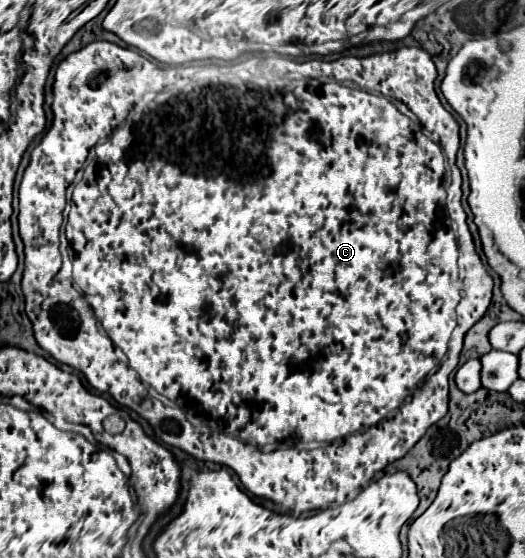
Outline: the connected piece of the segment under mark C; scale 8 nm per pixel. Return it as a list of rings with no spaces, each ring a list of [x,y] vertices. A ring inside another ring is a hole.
[[[96,40],[96,42],[90,42],[90,44],[88,44],[88,46],[84,46],[84,48],[82,48],[82,50],[78,50],[78,52],[74,52],[74,54],[70,54],[70,56],[66,56],[66,58],[64,58],[64,60],[62,60],[62,62],[60,62],[60,64],[58,64],[58,68],[56,68],[56,74],[54,74],[54,84],[52,84],[52,114],[54,114],[54,120],[52,120],[52,126],[50,126],[50,130],[48,130],[48,132],[46,132],[46,134],[44,134],[44,138],[42,138],[42,142],[40,142],[40,144],[38,144],[38,146],[36,146],[36,148],[34,148],[34,150],[32,150],[32,158],[30,158],[30,164],[28,164],[28,168],[26,168],[26,172],[24,172],[24,178],[22,178],[22,184],[20,184],[20,214],[18,214],[18,230],[20,230],[20,238],[22,238],[22,242],[24,242],[24,274],[22,274],[22,292],[24,292],[24,298],[26,298],[26,316],[28,316],[28,318],[30,318],[30,322],[32,322],[32,328],[34,328],[34,338],[36,338],[36,342],[38,342],[38,344],[40,344],[40,348],[42,348],[42,350],[46,350],[46,352],[48,352],[48,354],[50,354],[50,356],[52,356],[52,358],[54,358],[54,360],[58,360],[58,362],[60,362],[60,364],[66,364],[66,366],[70,366],[70,368],[74,368],[74,370],[78,370],[78,372],[82,372],[82,374],[84,374],[84,376],[86,376],[86,380],[88,380],[88,384],[90,384],[90,386],[92,386],[92,388],[96,388],[96,390],[98,390],[98,392],[108,392],[108,394],[110,394],[110,396],[112,396],[112,398],[114,398],[114,400],[116,400],[116,402],[118,402],[118,404],[122,404],[122,406],[126,406],[126,408],[130,408],[130,410],[134,410],[134,412],[136,412],[136,414],[140,414],[140,416],[142,416],[142,418],[144,418],[144,420],[148,420],[148,424],[150,424],[150,426],[152,426],[152,430],[154,430],[154,436],[156,436],[156,438],[160,438],[160,440],[162,440],[162,442],[164,442],[164,444],[168,444],[168,446],[174,446],[174,448],[180,448],[180,450],[184,450],[184,452],[186,452],[186,454],[190,454],[190,456],[194,456],[194,458],[196,458],[196,460],[204,460],[204,462],[216,462],[216,464],[222,464],[222,466],[228,466],[228,468],[232,468],[232,470],[234,470],[234,472],[236,472],[236,474],[238,474],[238,478],[240,478],[240,480],[242,480],[242,484],[244,484],[244,488],[246,488],[246,490],[248,490],[248,492],[252,492],[252,494],[254,494],[254,496],[260,496],[260,498],[268,498],[268,500],[272,500],[272,502],[276,502],[276,504],[284,504],[284,506],[286,506],[286,508],[288,508],[288,510],[292,510],[292,512],[296,512],[296,514],[300,514],[300,512],[308,512],[308,510],[322,510],[322,508],[330,508],[330,506],[336,506],[336,504],[342,504],[342,502],[346,502],[346,500],[348,500],[348,498],[352,498],[352,496],[354,496],[354,494],[356,494],[356,492],[358,492],[358,490],[360,490],[360,488],[362,488],[362,486],[366,486],[366,484],[368,484],[368,482],[370,482],[370,480],[372,480],[372,478],[374,478],[374,474],[376,474],[376,472],[380,472],[380,470],[384,470],[384,468],[386,468],[386,466],[388,466],[388,464],[392,464],[392,462],[396,462],[396,460],[400,460],[400,458],[402,458],[402,456],[404,456],[404,454],[406,454],[406,452],[408,452],[408,450],[410,450],[410,448],[412,448],[412,446],[414,446],[414,444],[416,444],[416,442],[418,442],[418,440],[420,440],[420,438],[422,438],[422,436],[424,436],[424,432],[426,432],[426,430],[428,430],[428,428],[430,428],[430,426],[432,426],[432,424],[436,424],[436,422],[438,422],[438,420],[440,420],[440,418],[442,418],[442,416],[444,416],[444,414],[446,414],[446,412],[448,412],[448,380],[446,380],[446,378],[448,378],[448,376],[450,376],[450,372],[452,372],[452,370],[454,370],[454,368],[456,368],[456,366],[458,366],[458,364],[459,364],[459,360],[460,360],[460,359],[459,359],[459,358],[460,358],[460,350],[462,350],[462,348],[463,348],[463,341],[464,341],[464,336],[465,336],[465,334],[466,334],[466,332],[468,332],[468,330],[470,330],[470,328],[472,328],[472,326],[474,326],[474,324],[476,324],[476,322],[478,322],[478,320],[480,320],[480,318],[482,318],[482,316],[484,316],[484,312],[486,312],[486,308],[488,308],[488,304],[490,304],[490,298],[492,298],[492,286],[494,286],[494,282],[492,282],[492,278],[490,278],[490,274],[488,274],[488,272],[486,272],[486,268],[484,268],[484,266],[482,266],[482,262],[480,262],[480,256],[478,256],[478,254],[476,254],[476,250],[474,250],[474,242],[472,242],[472,236],[470,236],[470,230],[468,230],[468,226],[466,226],[466,224],[462,224],[462,226],[460,226],[460,228],[458,228],[458,244],[456,244],[456,238],[454,238],[454,232],[452,232],[452,228],[450,228],[450,220],[448,220],[448,216],[446,216],[446,204],[444,204],[444,200],[446,200],[446,192],[462,192],[462,190],[460,190],[460,186],[462,186],[462,176],[460,176],[460,170],[458,170],[458,168],[456,168],[456,152],[458,152],[458,146],[460,146],[460,136],[458,136],[458,124],[456,124],[456,120],[454,120],[454,118],[452,118],[452,114],[450,114],[450,112],[446,112],[446,110],[444,110],[444,106],[442,106],[442,104],[440,104],[440,100],[438,100],[438,96],[436,96],[436,90],[434,90],[434,80],[436,80],[436,66],[434,66],[434,62],[432,62],[432,58],[430,58],[430,56],[428,56],[428,52],[426,52],[426,50],[422,50],[422,48],[400,48],[400,50],[394,50],[394,52],[384,52],[384,54],[376,54],[376,56],[368,56],[368,58],[356,58],[356,56],[344,56],[344,58],[338,58],[338,60],[334,60],[334,62],[324,62],[324,60],[316,60],[316,59],[310,59],[310,60],[308,60],[308,61],[305,61],[305,62],[302,62],[302,64],[300,64],[300,62],[298,62],[298,61],[297,61],[297,60],[295,60],[295,59],[293,59],[293,60],[292,60],[292,59],[291,59],[291,58],[288,58],[288,57],[282,57],[282,56],[277,56],[277,58],[276,58],[276,56],[270,56],[270,57],[269,57],[269,58],[268,58],[268,57],[267,57],[267,56],[261,56],[261,60],[260,60],[260,59],[259,59],[259,58],[258,58],[258,57],[256,57],[256,56],[251,56],[251,57],[249,57],[249,58],[248,58],[248,59],[247,59],[247,60],[245,60],[245,62],[244,62],[244,61],[241,61],[241,62],[239,62],[239,64],[235,64],[235,63],[231,63],[231,64],[229,64],[229,65],[227,65],[227,64],[221,64],[221,65],[218,65],[218,64],[213,64],[213,67],[212,67],[212,65],[189,65],[189,66],[173,66],[173,67],[161,67],[161,68],[158,68],[158,66],[156,66],[156,64],[154,64],[154,62],[150,62],[150,60],[148,60],[148,58],[144,58],[144,56],[142,56],[142,54],[138,54],[138,52],[134,52],[134,50],[130,50],[130,48],[122,48],[122,46],[118,46],[118,44],[110,44],[110,42],[102,42],[102,40]],[[318,76],[332,76],[332,78],[334,78],[334,82],[316,82],[316,78],[318,78]],[[340,80],[350,80],[350,82],[354,82],[354,84],[358,84],[358,88],[348,88],[348,86],[344,86],[344,84],[340,84]],[[146,92],[160,92],[160,94],[158,94],[158,96],[154,96],[154,100],[150,100],[150,102],[146,102],[146,104],[144,104],[144,106],[136,106],[136,110],[134,110],[134,112],[132,112],[132,114],[130,114],[130,116],[128,116],[128,112],[130,112],[130,108],[134,108],[134,104],[136,104],[136,102],[138,102],[138,100],[140,100],[140,98],[142,98],[142,96],[144,96],[144,94],[146,94]],[[388,98],[392,98],[392,100],[400,100],[400,102],[404,102],[404,104],[406,104],[406,106],[408,106],[408,108],[410,108],[410,110],[412,110],[412,112],[414,112],[414,114],[416,114],[416,118],[418,118],[418,120],[420,120],[420,124],[422,124],[422,126],[424,126],[424,128],[426,128],[426,130],[428,130],[428,132],[432,132],[432,134],[436,134],[436,138],[438,138],[438,144],[440,144],[440,146],[442,146],[442,148],[444,148],[444,152],[446,152],[446,158],[448,158],[448,166],[450,166],[450,184],[446,184],[446,190],[444,190],[444,186],[442,186],[442,176],[444,176],[444,156],[442,156],[442,150],[440,150],[440,146],[438,146],[438,144],[436,144],[436,142],[432,142],[432,140],[430,140],[430,138],[426,138],[426,136],[424,136],[424,134],[422,134],[422,130],[420,130],[420,126],[418,126],[418,124],[414,124],[414,122],[412,122],[412,120],[410,120],[410,118],[406,118],[406,116],[404,116],[404,114],[402,114],[402,112],[398,112],[398,110],[396,110],[396,106],[394,106],[394,104],[392,104],[392,102],[390,102],[390,100],[388,100]],[[290,110],[292,110],[292,114],[300,114],[300,116],[298,116],[298,120],[294,120],[294,116],[292,116],[292,118],[290,118],[290,116],[288,116],[288,112],[290,112]],[[224,126],[232,126],[232,128],[240,128],[240,126],[246,126],[246,128],[252,128],[252,126],[256,126],[256,128],[254,128],[254,130],[258,130],[258,132],[260,132],[260,130],[262,130],[262,126],[264,126],[264,134],[266,134],[266,138],[268,138],[268,144],[264,144],[264,140],[262,140],[262,136],[250,136],[250,134],[220,134],[220,132],[222,132],[222,130],[224,130]],[[92,146],[96,146],[96,156],[94,156],[94,160],[92,160],[92,162],[90,162],[90,166],[88,166],[88,168],[86,168],[86,170],[84,170],[84,178],[82,178],[82,182],[80,182],[80,184],[76,184],[76,188],[74,188],[74,194],[72,194],[72,208],[70,208],[70,206],[66,206],[66,205],[67,205],[67,199],[66,199],[66,188],[68,188],[68,186],[70,186],[70,182],[72,182],[72,180],[74,180],[74,176],[76,176],[76,172],[78,172],[78,170],[80,170],[80,168],[82,168],[82,164],[84,164],[84,160],[86,160],[86,156],[88,156],[88,150],[90,150],[90,148],[92,148]],[[444,356],[446,356],[446,360],[444,360],[444,362],[442,362],[442,364],[440,364],[440,368],[438,368],[438,370],[436,370],[436,372],[434,372],[434,374],[432,374],[432,378],[430,378],[430,382],[428,382],[428,380],[426,380],[426,376],[428,376],[428,374],[430,374],[430,372],[432,372],[432,370],[434,370],[434,368],[436,368],[436,366],[438,366],[438,362],[440,362],[440,360],[442,360],[442,358],[444,358]],[[144,382],[146,382],[146,384],[150,384],[150,386],[152,386],[152,388],[154,388],[154,390],[156,390],[156,392],[158,392],[158,394],[160,394],[160,396],[164,396],[164,398],[166,398],[166,404],[164,404],[164,402],[162,402],[162,400],[158,400],[158,398],[152,398],[152,396],[150,396],[150,394],[148,394],[148,388],[146,388],[146,386],[144,386]],[[408,396],[412,396],[412,400],[410,400],[410,402],[408,402],[408,404],[402,404],[402,402],[404,402],[404,400],[406,400],[406,398],[408,398]],[[310,442],[318,442],[318,446],[316,446],[316,448],[304,448],[304,446],[306,446],[306,444],[310,444]]]

